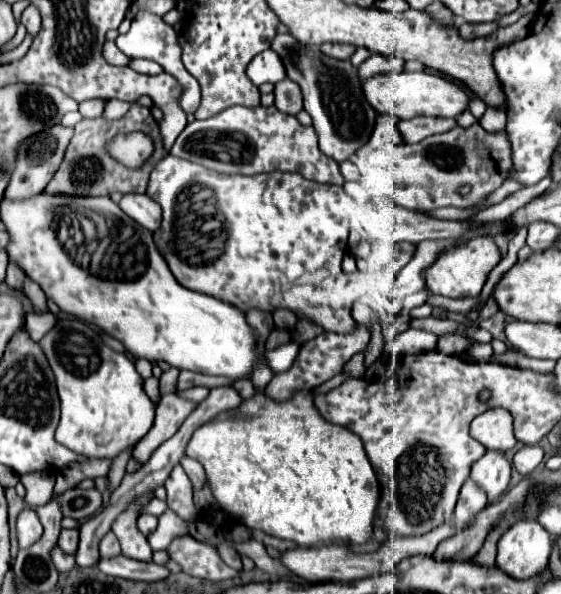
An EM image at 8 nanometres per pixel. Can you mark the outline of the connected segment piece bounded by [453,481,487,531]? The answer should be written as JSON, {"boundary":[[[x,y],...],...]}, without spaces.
{"boundary":[[[467,481],[461,489],[461,495],[459,495],[459,501],[455,507],[453,523],[455,523],[457,531],[465,529],[485,505],[487,505],[485,493],[481,493],[481,489],[477,489],[477,485],[473,485],[473,481]]]}

